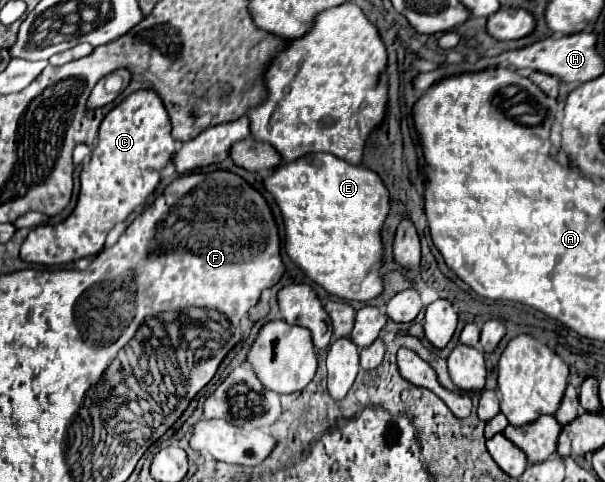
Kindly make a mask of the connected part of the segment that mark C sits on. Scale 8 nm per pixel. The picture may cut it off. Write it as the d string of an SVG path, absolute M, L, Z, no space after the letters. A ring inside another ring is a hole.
M138 90L126 96L100 124L98 144L92 150L90 162L80 172L76 208L58 224L30 230L20 248L20 258L32 264L60 266L98 254L104 248L108 232L154 192L160 170L170 162L172 154L174 138L170 136L170 118L162 100L152 90Z

